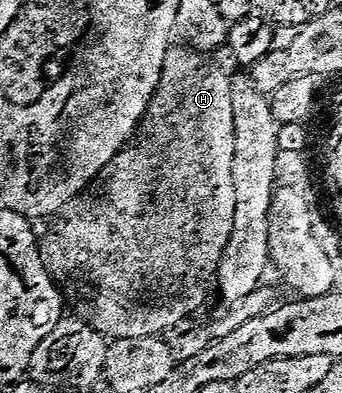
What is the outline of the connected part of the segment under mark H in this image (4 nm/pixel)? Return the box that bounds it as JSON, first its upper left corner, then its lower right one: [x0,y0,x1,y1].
[40,46,234,340]

